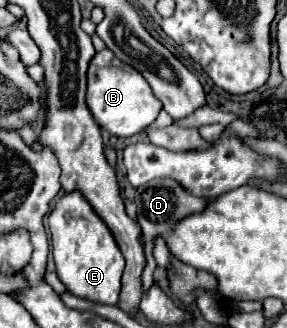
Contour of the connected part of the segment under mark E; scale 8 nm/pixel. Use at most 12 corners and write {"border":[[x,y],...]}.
{"border":[[80,192],[48,216],[56,272],[114,306],[124,256]]}

